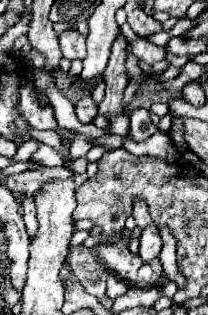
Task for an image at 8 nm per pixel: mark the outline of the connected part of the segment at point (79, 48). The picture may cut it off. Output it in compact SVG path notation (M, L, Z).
M65 31L59 35L59 45L63 51L63 57L73 59L85 59L85 37L79 31Z

